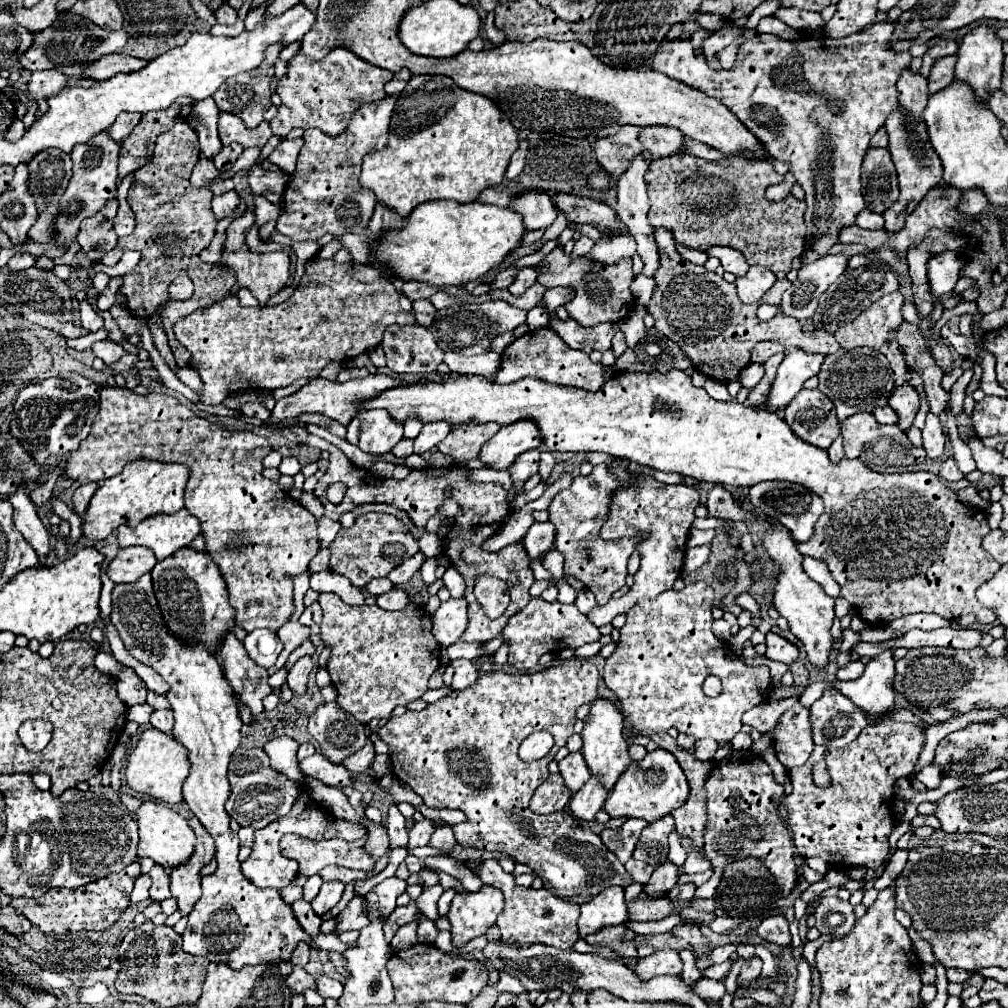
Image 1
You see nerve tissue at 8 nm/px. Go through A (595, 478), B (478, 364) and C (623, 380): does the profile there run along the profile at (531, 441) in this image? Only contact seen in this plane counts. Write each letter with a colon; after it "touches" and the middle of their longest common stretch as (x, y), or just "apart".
A: apart
B: apart
C: touches (530, 421)

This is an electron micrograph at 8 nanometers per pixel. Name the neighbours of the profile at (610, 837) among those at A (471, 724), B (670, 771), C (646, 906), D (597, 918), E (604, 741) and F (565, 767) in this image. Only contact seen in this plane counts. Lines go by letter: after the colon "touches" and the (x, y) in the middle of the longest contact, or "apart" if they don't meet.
A: touches (611, 851)
B: touches (639, 818)
C: apart
D: apart
E: apart
F: apart

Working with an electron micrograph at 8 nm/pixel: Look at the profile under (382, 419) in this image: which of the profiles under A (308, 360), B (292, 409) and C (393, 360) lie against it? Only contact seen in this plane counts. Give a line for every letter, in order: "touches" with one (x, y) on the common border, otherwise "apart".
A: apart
B: touches (352, 418)
C: apart

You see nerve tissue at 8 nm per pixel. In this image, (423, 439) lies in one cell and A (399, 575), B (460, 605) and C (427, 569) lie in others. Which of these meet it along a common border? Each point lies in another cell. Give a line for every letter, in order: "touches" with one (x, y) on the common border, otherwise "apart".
A: apart
B: apart
C: apart

